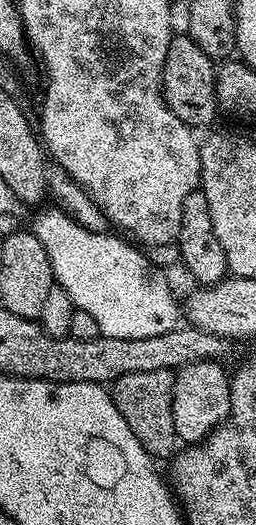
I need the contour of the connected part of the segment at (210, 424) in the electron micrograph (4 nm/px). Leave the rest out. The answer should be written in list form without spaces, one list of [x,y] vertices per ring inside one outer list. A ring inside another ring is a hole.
[[[218,360],[193,362],[174,374],[172,388],[172,424],[177,441],[182,444],[197,444],[219,429],[230,415],[230,380]]]

